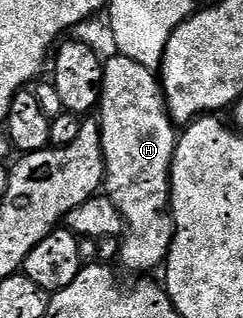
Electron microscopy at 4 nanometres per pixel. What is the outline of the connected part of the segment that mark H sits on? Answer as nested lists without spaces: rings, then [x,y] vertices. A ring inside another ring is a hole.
[[[114,54],[111,60],[107,59],[102,65],[102,97],[96,109],[96,119],[100,130],[100,140],[102,142],[102,153],[106,159],[106,179],[104,181],[105,195],[110,197],[116,208],[120,210],[124,221],[125,231],[128,233],[121,237],[121,257],[120,264],[123,264],[134,274],[150,274],[153,268],[161,269],[166,262],[166,256],[170,252],[170,247],[174,241],[174,211],[170,209],[170,167],[174,161],[174,145],[176,143],[176,125],[170,119],[170,112],[166,108],[166,95],[162,92],[162,86],[155,69],[148,66],[140,66],[140,62],[132,62],[132,58],[121,54]]]

